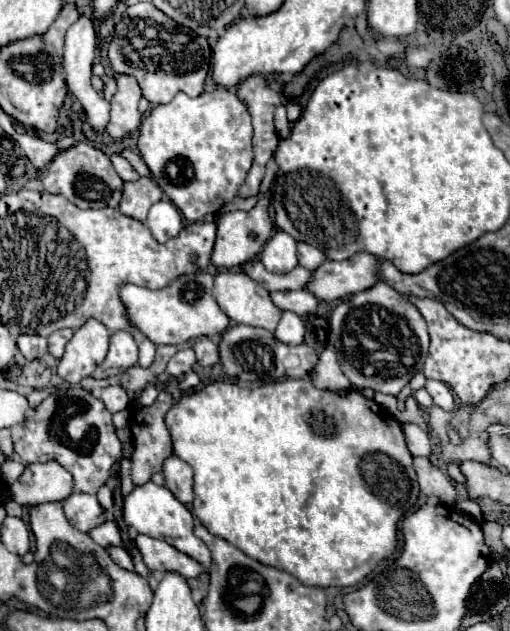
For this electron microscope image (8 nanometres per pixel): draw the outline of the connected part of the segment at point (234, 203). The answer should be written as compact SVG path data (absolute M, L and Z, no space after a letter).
M258 195L256 197L249 197L248 199L242 199L240 197L235 197L232 201L225 203L222 208L218 211L216 214L216 219L219 218L221 214L224 214L229 211L235 211L235 210L243 210L243 211L249 211L256 205L258 200Z

